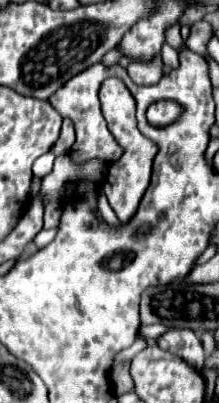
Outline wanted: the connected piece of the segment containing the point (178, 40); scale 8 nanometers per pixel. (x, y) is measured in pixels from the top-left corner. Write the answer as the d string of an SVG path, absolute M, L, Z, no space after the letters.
M179 24L167 26L165 38L167 38L167 44L169 44L169 46L173 46L175 50L179 50L179 44L183 44L183 38L181 38L181 34L179 34Z

